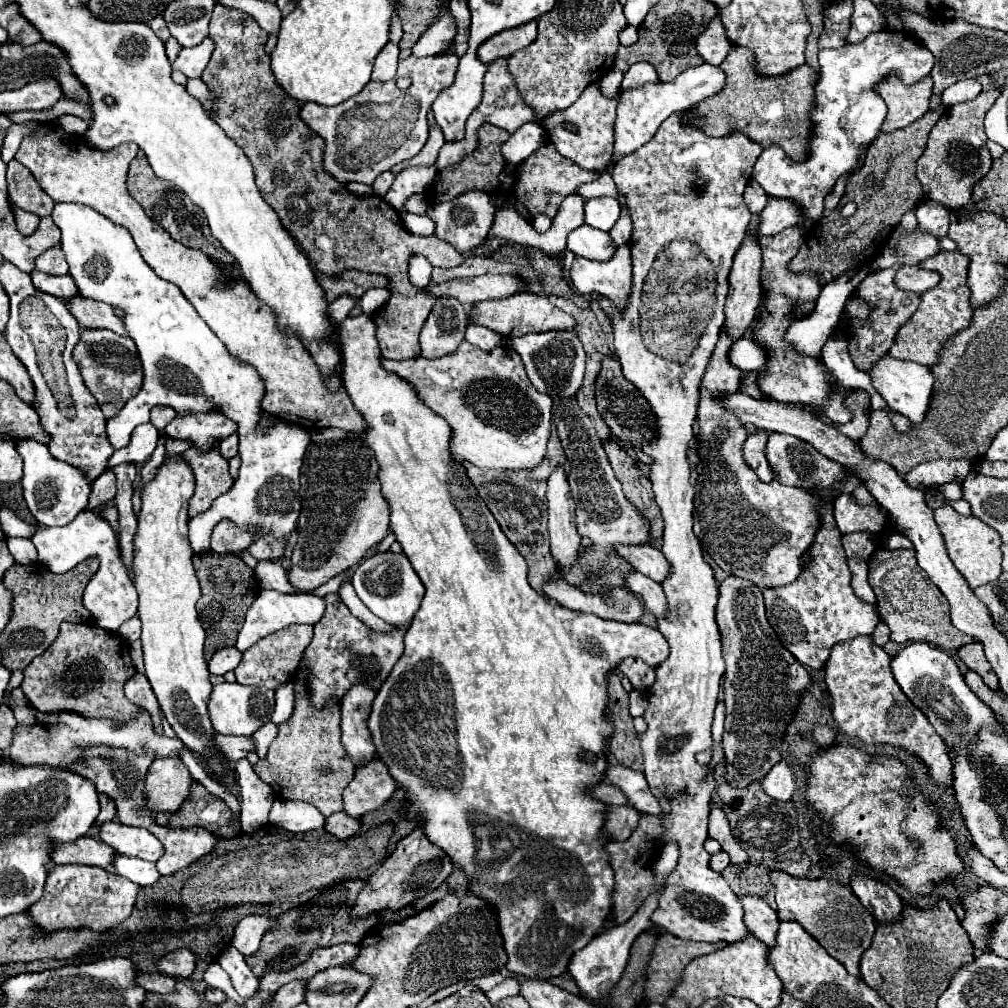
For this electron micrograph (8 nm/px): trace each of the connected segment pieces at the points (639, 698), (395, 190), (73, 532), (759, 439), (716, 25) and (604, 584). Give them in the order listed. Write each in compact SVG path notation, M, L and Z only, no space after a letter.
M631 691L631 715L637 717L637 715L643 715L645 711L645 705L647 705L647 699L641 691Z
M407 167L399 177L395 177L391 189L387 191L385 199L399 211L403 213L403 201L413 195L413 193L425 193L431 181L435 179L437 167Z
M83 509L69 525L63 527L41 525L31 541L39 551L39 561L55 573L65 573L89 557L99 559L99 569L83 591L83 605L101 629L115 633L125 621L137 615L137 591L121 559L119 537L109 521L101 515L101 509Z
M757 431L753 435L747 437L747 441L743 443L743 459L745 463L757 473L757 477L765 483L769 483L773 479L771 467L765 459L765 443L767 443L767 435L769 431Z
M719 13L711 19L707 25L707 31L697 39L695 43L697 53L707 61L707 63L717 63L721 65L723 59L727 57L727 51L731 49L731 41L727 39L727 29L719 19Z
M553 399L553 423L559 431L559 439L561 439L561 445L565 449L565 457L567 457L567 465L569 465L569 485L571 485L571 491L573 491L573 499L577 503L577 531L579 531L581 537L587 537L591 541L591 545L585 547L585 557L577 559L577 563L565 573L565 581L571 583L573 587L579 587L583 593L593 593L593 595L609 593L615 587L627 587L625 577L635 569L631 567L631 563L625 557L621 557L615 551L615 543L621 543L621 545L651 543L651 523L623 495L621 485L619 485L617 477L613 475L613 469L611 469L611 465L607 461L607 455L603 451L601 439L597 437L595 427L587 419L587 415L577 407L577 403L563 403L563 399Z

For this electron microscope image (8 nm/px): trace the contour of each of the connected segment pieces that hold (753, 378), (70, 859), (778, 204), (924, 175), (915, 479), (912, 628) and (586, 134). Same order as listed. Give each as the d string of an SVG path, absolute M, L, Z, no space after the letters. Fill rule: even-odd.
M749 371L741 377L741 385L739 385L739 391L751 395L753 399L761 399L761 401L773 401L769 395L765 395L761 389L759 389L759 375L757 371Z
M79 837L71 843L57 845L55 851L51 853L55 863L79 863L79 865L97 865L107 871L113 869L115 861L115 849L109 847L107 843L93 839L93 837Z
M769 199L767 207L759 215L759 235L775 235L787 227L799 225L801 209L793 199Z
M999 89L981 91L981 95L973 101L947 109L943 113L943 119L935 123L927 147L917 161L917 179L921 181L925 199L937 201L949 211L961 209L971 201L973 187L989 173L993 165L993 157L985 145L987 135L984 131L984 119L985 113L993 107L999 95Z
M931 461L909 471L905 481L915 489L933 489L951 481L963 481L969 471L971 465L965 461Z
M879 549L875 559L869 563L869 585L877 595L879 615L891 629L891 641L907 643L907 641L927 641L941 649L959 649L973 641L971 635L961 633L953 627L949 619L949 603L939 591L939 587L923 573L917 565L917 557L913 549Z
M591 83L581 97L567 109L561 111L553 111L543 119L543 129L547 131L547 139L551 145L555 145L555 149L571 159L573 163L577 163L581 169L587 171L605 171L611 161L613 161L613 129L615 129L615 117L617 117L617 103L619 97L609 99L601 93L601 85L599 83ZM567 125L573 125L575 131L571 131Z

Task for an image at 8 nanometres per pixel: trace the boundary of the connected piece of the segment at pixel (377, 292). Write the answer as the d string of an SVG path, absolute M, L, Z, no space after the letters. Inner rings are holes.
M373 288L365 292L359 300L359 305L366 314L372 314L379 309L389 298L391 292L387 288Z

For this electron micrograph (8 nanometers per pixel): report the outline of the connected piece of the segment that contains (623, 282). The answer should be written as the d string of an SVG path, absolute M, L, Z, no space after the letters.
M627 245L617 247L609 261L591 261L575 257L571 267L573 287L579 293L597 291L615 301L623 309L627 291L631 287L631 253Z

